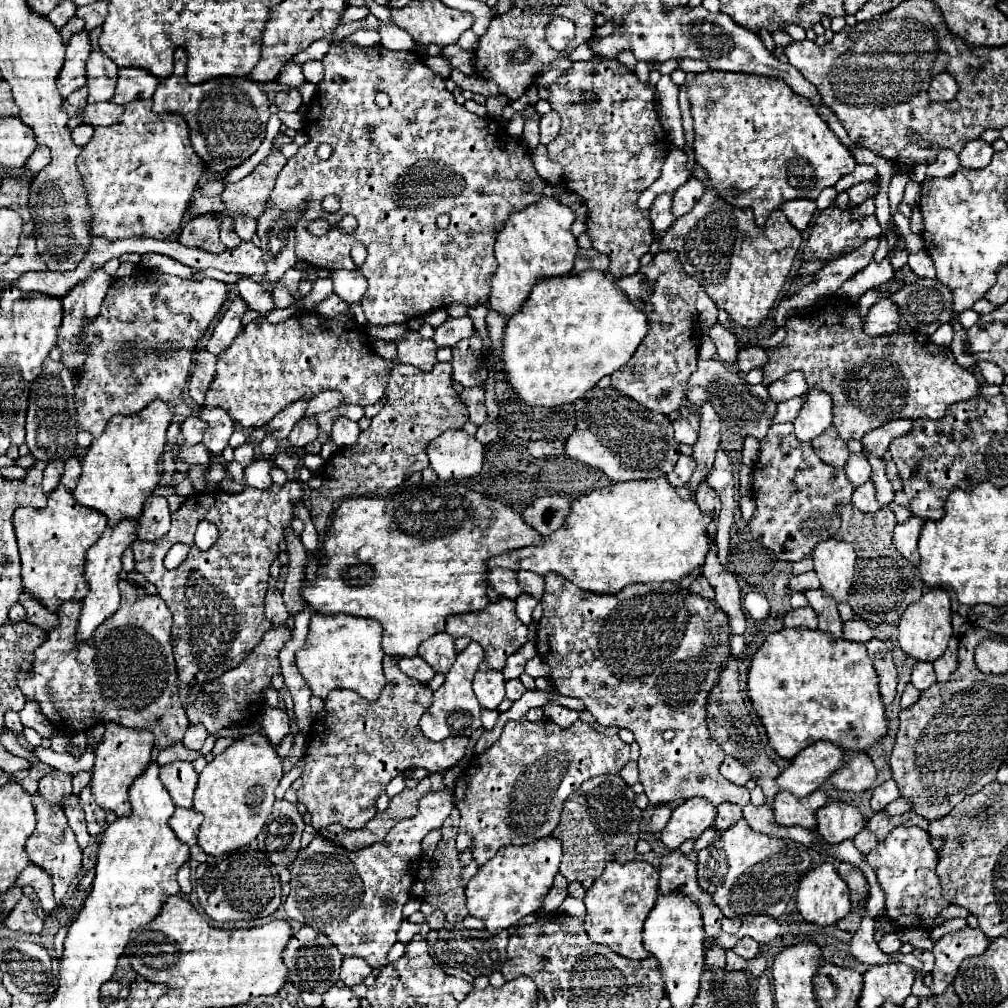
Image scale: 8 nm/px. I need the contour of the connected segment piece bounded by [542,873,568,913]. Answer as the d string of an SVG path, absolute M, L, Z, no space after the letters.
M558 873L558 875L554 877L554 883L552 883L552 887L550 887L550 891L548 891L546 899L544 899L544 905L542 905L542 909L544 909L546 913L554 913L554 911L560 907L560 903L568 897L566 885L568 885L568 881Z

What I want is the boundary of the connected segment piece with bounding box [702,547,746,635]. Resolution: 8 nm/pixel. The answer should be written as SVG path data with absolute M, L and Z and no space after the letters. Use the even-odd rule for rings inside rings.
M712 547L712 555L708 555L704 567L702 567L704 577L710 581L710 585L716 591L714 601L718 607L728 615L730 619L730 629L732 635L744 635L746 631L746 615L742 611L742 601L740 601L740 587L730 571L724 571L722 565L716 559L716 547Z

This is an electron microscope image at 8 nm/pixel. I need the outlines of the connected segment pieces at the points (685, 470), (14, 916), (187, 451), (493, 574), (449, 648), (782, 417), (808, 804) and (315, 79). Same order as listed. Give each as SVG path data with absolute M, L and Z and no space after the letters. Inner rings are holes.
M680 455L678 463L674 465L674 471L668 475L668 481L674 485L674 487L680 487L680 485L686 485L692 477L696 469L696 461L694 457L688 457L688 455Z
M22 895L18 905L6 917L6 927L18 933L40 933L44 921L34 911L34 901L28 895Z
M202 443L192 445L192 447L182 447L178 457L188 465L206 465L208 463L208 449Z
M496 567L488 571L488 585L494 587L506 599L516 599L522 593L516 571L504 569L504 567Z
M436 633L430 639L426 639L418 655L436 671L436 673L448 673L452 663L456 661L456 649L454 649L454 637L448 633Z
M800 395L796 399L790 399L790 401L784 401L784 403L778 403L778 409L776 409L776 415L772 417L772 423L784 423L784 421L794 421L798 411L802 409L802 405L806 403L806 397L808 395Z
M780 791L774 797L774 813L776 813L776 825L780 827L804 827L804 829L816 829L816 811L824 807L826 795L824 791L812 791L808 797L794 797L788 791Z
M306 61L306 63L302 65L302 71L304 71L306 81L312 81L312 83L320 83L320 79L324 77L322 61Z

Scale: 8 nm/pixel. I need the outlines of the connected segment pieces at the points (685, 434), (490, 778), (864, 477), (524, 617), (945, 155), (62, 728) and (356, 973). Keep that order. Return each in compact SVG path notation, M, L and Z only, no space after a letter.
M682 417L674 419L672 421L672 427L674 427L674 439L678 443L686 443L686 445L694 445L696 443L698 433L690 427L690 423L686 419L682 419Z
M548 719L530 723L530 721L508 721L502 729L500 739L482 755L472 757L464 767L464 773L456 781L454 805L460 809L462 819L458 831L464 831L472 837L472 857L478 865L484 865L496 855L504 845L526 845L536 839L552 835L556 829L562 807L566 799L590 777L602 773L620 773L620 769L630 761L630 745L624 743L618 735L606 737L592 729L584 721L576 721L568 729L560 729Z
M860 453L860 455L850 455L844 473L846 473L846 477L852 481L854 487L862 487L862 485L870 479L872 467L870 467L866 455L862 455L862 453Z
M522 593L518 599L516 599L516 615L520 617L520 621L522 623L530 623L532 621L532 611L534 611L534 607L536 607L536 599L532 597L532 595L528 595L528 593Z
M942 149L940 155L938 155L938 161L934 161L928 171L926 171L926 177L942 177L942 175L952 175L954 171L960 169L960 163L958 163L958 155L952 151L952 149Z
M120 581L120 609L110 615L92 635L90 641L80 643L76 639L78 615L70 607L70 613L58 613L58 625L48 631L46 641L36 647L34 661L30 669L20 669L16 673L18 685L26 701L36 701L44 717L54 725L60 735L74 735L76 731L88 731L100 723L118 723L128 729L148 729L154 733L154 747L158 751L168 749L174 743L180 743L188 719L178 695L178 675L174 665L174 653L170 647L170 627L172 613L158 595L148 595L144 587L132 585L130 581Z
M344 957L342 961L342 971L340 971L340 979L352 987L364 981L366 975L372 973L372 967L368 967L368 963L364 963L364 959L360 957Z

